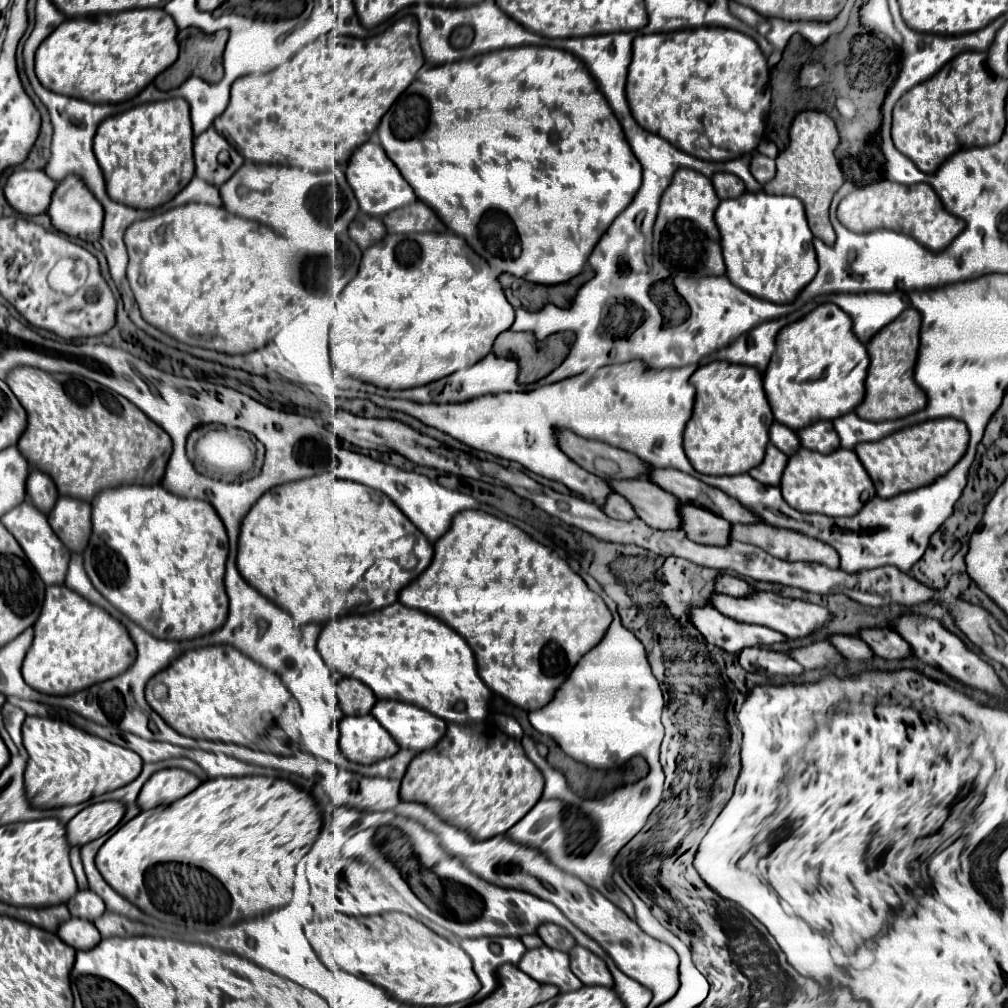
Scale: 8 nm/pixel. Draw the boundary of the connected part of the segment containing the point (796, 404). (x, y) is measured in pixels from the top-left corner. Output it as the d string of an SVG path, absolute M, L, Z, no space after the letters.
M832 302L820 304L802 320L784 326L764 372L764 392L776 422L800 430L812 422L852 412L864 398L868 364L866 346L854 336L850 318Z

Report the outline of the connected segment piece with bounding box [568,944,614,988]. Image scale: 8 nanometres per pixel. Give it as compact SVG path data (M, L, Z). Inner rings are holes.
M576 944L568 952L568 956L570 956L570 968L572 968L574 976L580 978L582 984L586 984L586 986L598 984L598 986L612 988L614 980L612 980L612 974L608 972L606 964L596 954L592 954L588 948L582 948Z

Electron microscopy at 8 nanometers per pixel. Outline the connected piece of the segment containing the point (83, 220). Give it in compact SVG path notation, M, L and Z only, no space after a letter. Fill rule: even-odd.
M66 176L54 188L46 214L54 228L68 236L86 242L96 242L100 236L104 218L102 206L78 176Z

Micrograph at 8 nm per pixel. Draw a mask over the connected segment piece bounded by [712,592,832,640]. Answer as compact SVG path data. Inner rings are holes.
M758 592L750 598L732 598L732 596L724 596L724 594L716 594L712 598L712 606L716 610L720 610L724 616L730 616L732 620L746 622L746 624L760 624L760 626L772 628L776 632L782 632L784 636L788 636L792 640L808 638L810 634L820 630L828 620L832 620L832 614L828 612L828 608L822 608L822 606L816 606L810 602L802 602L802 600L782 598L782 596L770 594L770 592Z

